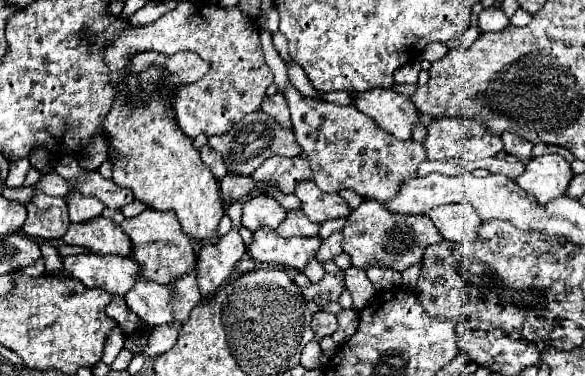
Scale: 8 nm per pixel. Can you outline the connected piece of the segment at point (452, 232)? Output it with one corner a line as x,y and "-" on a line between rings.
443,204
439,208
431,208
431,212
425,214
433,220
445,240
461,244
473,242
477,238
481,218
471,204

